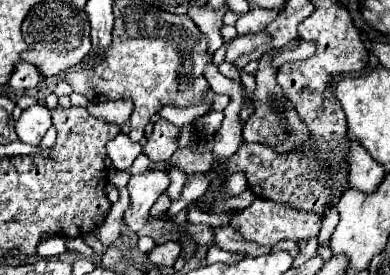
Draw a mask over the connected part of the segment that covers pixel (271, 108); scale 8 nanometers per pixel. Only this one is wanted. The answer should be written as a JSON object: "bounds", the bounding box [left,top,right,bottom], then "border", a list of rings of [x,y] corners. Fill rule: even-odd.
{"bounds":[244,49,308,153],"border":[[[274,49],[266,51],[262,57],[260,57],[260,69],[256,73],[256,91],[254,91],[254,113],[250,115],[248,123],[244,125],[244,139],[246,143],[268,143],[272,145],[278,153],[286,153],[290,149],[298,149],[302,147],[302,143],[306,141],[308,137],[308,127],[300,121],[298,113],[292,109],[292,105],[288,103],[288,99],[284,97],[282,93],[282,87],[278,85],[276,81],[276,75],[278,75],[278,67],[272,65],[272,57],[274,57]]]}

